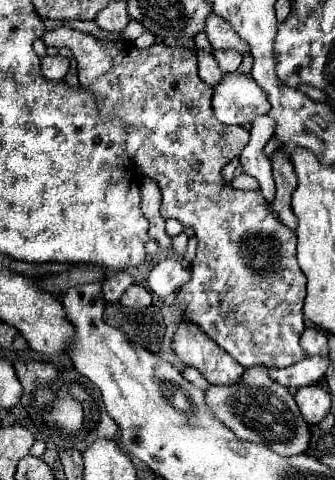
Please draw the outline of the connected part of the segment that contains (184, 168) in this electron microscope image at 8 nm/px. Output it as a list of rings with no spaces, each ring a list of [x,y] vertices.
[[[62,26],[58,30],[50,30],[42,36],[44,44],[46,46],[66,46],[72,50],[76,62],[78,62],[78,78],[80,78],[80,84],[86,86],[88,90],[94,92],[94,96],[98,98],[98,104],[102,104],[100,108],[100,114],[108,116],[108,118],[122,118],[126,122],[126,130],[128,130],[128,138],[126,138],[126,154],[130,156],[132,164],[146,176],[154,178],[158,184],[160,184],[160,190],[162,190],[162,208],[160,208],[160,214],[164,218],[174,218],[178,222],[182,222],[184,226],[192,228],[196,238],[198,238],[198,250],[196,250],[196,258],[190,266],[190,280],[186,284],[180,286],[178,290],[178,304],[182,306],[184,314],[190,322],[198,324],[218,346],[222,346],[236,362],[240,362],[244,368],[248,366],[254,366],[254,364],[264,364],[264,366],[274,366],[274,368],[288,368],[292,366],[294,362],[300,362],[306,358],[306,352],[304,348],[300,346],[300,334],[304,330],[304,314],[302,314],[302,306],[304,306],[304,298],[306,298],[306,276],[304,272],[300,270],[298,262],[296,262],[296,234],[294,230],[286,228],[270,210],[270,204],[266,204],[266,198],[262,194],[250,194],[250,192],[242,192],[242,190],[234,190],[230,186],[224,184],[222,180],[222,166],[226,166],[232,158],[238,158],[240,152],[244,150],[244,146],[248,144],[248,132],[240,126],[226,126],[222,122],[216,120],[214,116],[214,110],[212,110],[212,88],[200,80],[198,76],[198,62],[196,62],[196,54],[188,48],[172,48],[172,46],[166,46],[162,42],[156,42],[152,44],[150,48],[146,50],[138,50],[132,42],[122,42],[122,40],[98,40],[94,38],[92,34],[84,34],[80,30],[74,30],[74,28],[68,28],[68,26]]]

